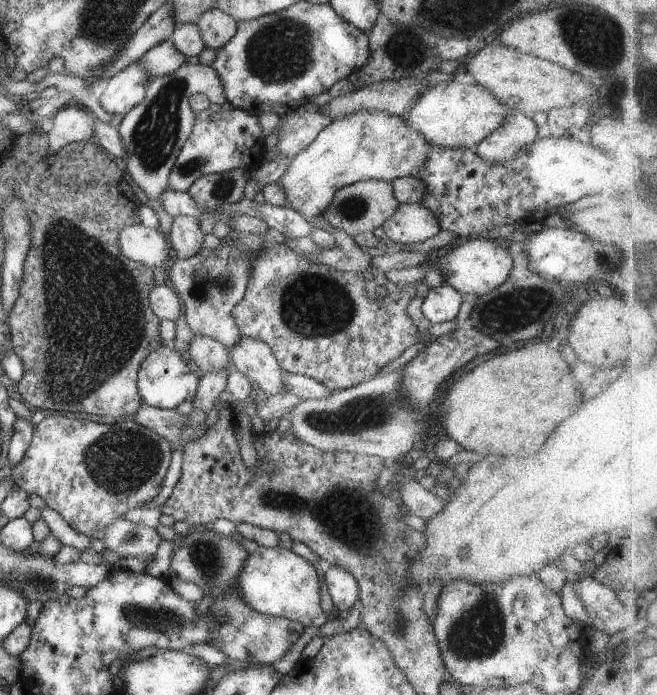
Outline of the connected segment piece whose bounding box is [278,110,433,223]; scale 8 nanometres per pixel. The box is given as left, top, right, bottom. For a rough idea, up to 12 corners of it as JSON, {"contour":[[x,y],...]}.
{"contour":[[403,116],[325,127],[278,182],[310,223],[344,186],[418,174],[432,146]]}

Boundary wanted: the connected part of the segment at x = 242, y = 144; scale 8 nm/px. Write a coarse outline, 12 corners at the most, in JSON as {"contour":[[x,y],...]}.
{"contour":[[236,108],[195,114],[169,187],[268,157],[259,115]]}

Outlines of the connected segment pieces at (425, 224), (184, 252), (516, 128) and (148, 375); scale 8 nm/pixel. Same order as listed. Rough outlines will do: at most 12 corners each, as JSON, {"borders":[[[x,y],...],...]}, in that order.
{"borders":[[[418,202],[400,203],[382,227],[402,245],[441,232],[436,216]],[[174,217],[168,242],[178,258],[203,248],[201,222]],[[508,110],[474,152],[512,160],[538,139],[531,115]],[[162,342],[137,375],[145,405],[175,410],[196,398],[199,377]]]}

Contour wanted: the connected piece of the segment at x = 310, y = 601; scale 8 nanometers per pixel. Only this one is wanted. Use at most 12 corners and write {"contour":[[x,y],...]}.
{"contour":[[291,550],[246,558],[238,592],[260,614],[324,626],[315,567]]}

